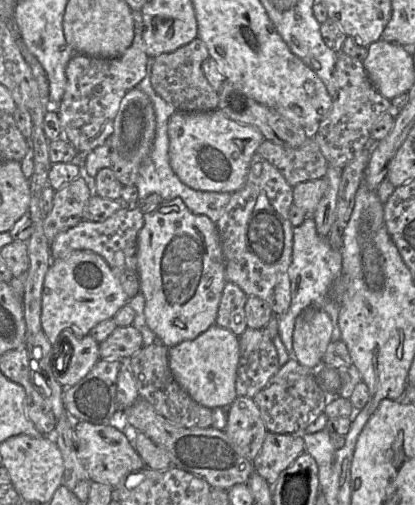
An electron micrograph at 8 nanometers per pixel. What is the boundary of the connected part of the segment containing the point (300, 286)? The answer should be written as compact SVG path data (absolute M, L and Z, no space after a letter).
M311 216L297 227L293 228L292 258L288 267L290 279L290 305L285 313L278 316L278 333L290 358L295 358L292 337L297 316L307 308L321 307L326 312L333 325L335 337L340 337L338 327L339 306L329 300L328 295L333 282L342 274L341 249L332 248L326 238L317 234L315 221Z

